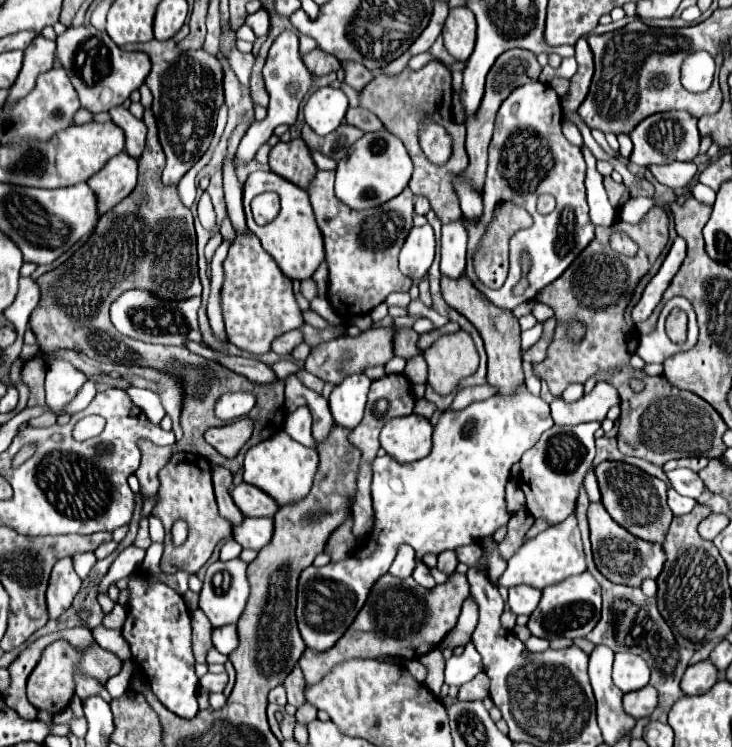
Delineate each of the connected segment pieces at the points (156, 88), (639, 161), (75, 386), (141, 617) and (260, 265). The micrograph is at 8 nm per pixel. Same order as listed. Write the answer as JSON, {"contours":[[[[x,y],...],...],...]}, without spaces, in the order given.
{"contours":[[[[184,25],[168,41],[152,39],[148,43],[132,43],[122,46],[126,51],[144,51],[152,61],[152,71],[146,77],[146,85],[154,95],[154,117],[160,129],[160,143],[166,153],[166,167],[162,173],[164,185],[178,185],[178,181],[188,173],[208,151],[216,115],[224,101],[222,91],[222,67],[214,55],[208,55],[204,49],[198,51],[180,51],[176,43],[188,35],[188,25]]],[[[686,111],[656,113],[656,115],[644,119],[630,133],[630,139],[634,143],[634,151],[630,155],[630,161],[636,165],[642,165],[642,167],[668,165],[672,161],[692,161],[700,149],[700,135],[698,135],[696,123],[698,123],[698,119]]],[[[66,361],[48,363],[46,371],[46,403],[52,409],[64,407],[74,399],[76,391],[86,383],[86,375]]],[[[134,573],[130,577],[128,591],[128,617],[122,627],[122,635],[130,645],[132,659],[146,675],[160,703],[178,717],[192,719],[198,713],[198,677],[194,673],[190,613],[184,597],[164,583],[148,583],[142,573]]],[[[252,231],[236,235],[228,257],[224,259],[224,283],[220,301],[228,341],[254,355],[270,351],[270,343],[278,335],[298,329],[304,323],[302,311],[292,293],[292,279],[288,279],[272,261],[272,257],[268,257]]]]}

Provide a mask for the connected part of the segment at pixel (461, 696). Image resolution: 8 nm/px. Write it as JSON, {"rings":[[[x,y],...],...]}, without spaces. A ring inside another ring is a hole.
{"rings":[[[478,673],[472,681],[464,683],[458,691],[458,701],[480,701],[488,697],[488,675]]]}

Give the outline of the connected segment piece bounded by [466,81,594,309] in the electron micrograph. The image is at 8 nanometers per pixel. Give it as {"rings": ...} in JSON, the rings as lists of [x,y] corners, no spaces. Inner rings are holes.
{"rings":[[[542,81],[522,85],[508,95],[508,99],[502,103],[500,111],[496,113],[496,127],[494,137],[490,143],[488,153],[488,173],[486,173],[486,185],[484,185],[484,217],[480,217],[478,223],[468,223],[468,265],[466,273],[474,287],[482,291],[496,307],[502,309],[514,309],[518,303],[532,301],[540,289],[548,285],[548,281],[558,279],[570,263],[592,243],[594,237],[594,225],[588,215],[588,203],[586,203],[586,189],[584,189],[584,177],[586,177],[586,161],[580,151],[580,147],[572,145],[564,133],[562,133],[562,107],[560,97],[556,91]],[[540,193],[550,193],[556,197],[556,209],[550,215],[540,215],[536,211],[536,197]],[[512,201],[520,207],[524,207],[532,219],[534,225],[530,229],[520,229],[510,237],[510,275],[508,281],[500,289],[488,289],[474,271],[474,253],[480,249],[482,237],[492,221],[492,209],[496,209],[498,203]],[[522,253],[530,255],[530,269],[528,269],[528,281],[530,287],[524,295],[514,297],[512,287],[518,283],[522,269],[520,269],[520,257]]]}

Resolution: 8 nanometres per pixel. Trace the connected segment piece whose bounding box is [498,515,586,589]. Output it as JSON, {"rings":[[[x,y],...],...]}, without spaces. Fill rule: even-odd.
{"rings":[[[570,515],[566,521],[548,527],[546,531],[538,533],[534,539],[528,539],[510,559],[508,567],[502,573],[498,585],[516,587],[516,585],[530,585],[536,589],[544,589],[548,585],[560,583],[572,575],[580,575],[586,571],[584,549],[580,541],[580,531],[576,525],[576,515]]]}

